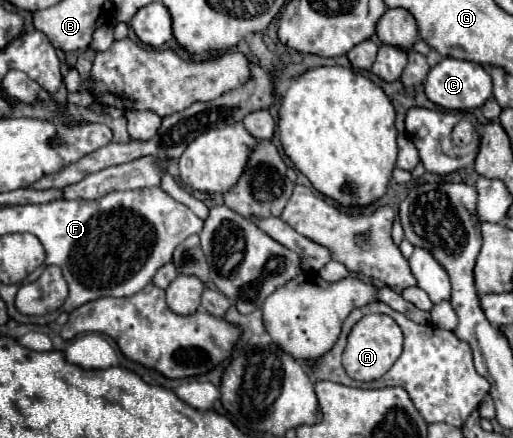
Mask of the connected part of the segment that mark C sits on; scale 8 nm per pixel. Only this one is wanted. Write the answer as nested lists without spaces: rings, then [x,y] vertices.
[[[445,57],[439,65],[435,65],[425,79],[425,95],[439,107],[449,111],[469,111],[481,107],[487,99],[491,99],[491,77],[479,63],[461,61],[453,57]]]

